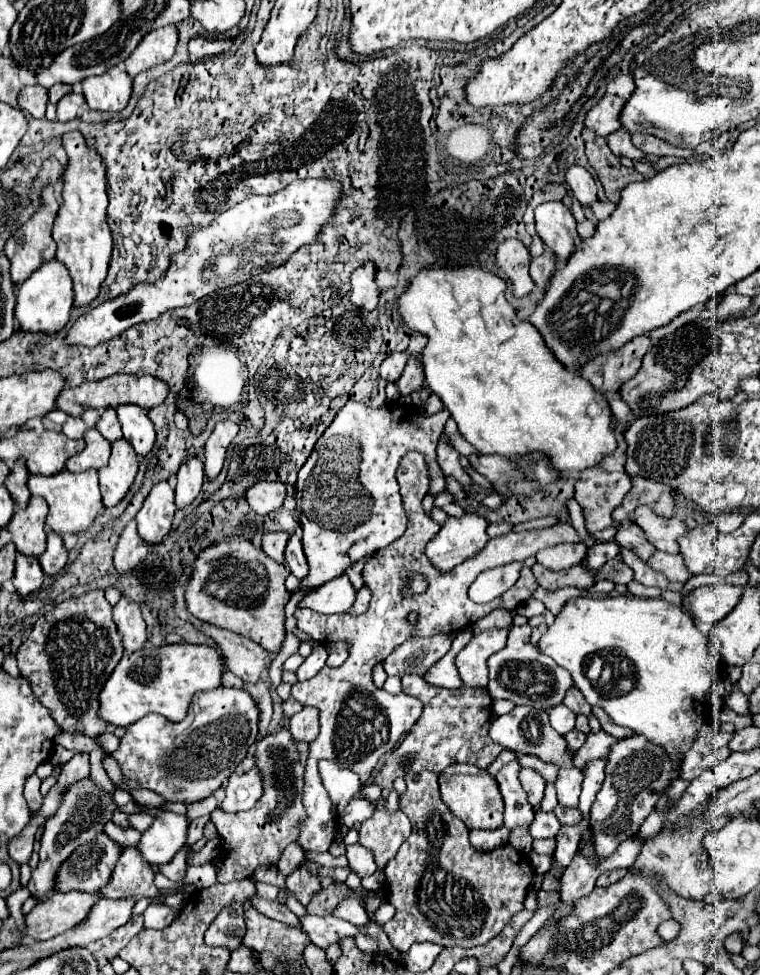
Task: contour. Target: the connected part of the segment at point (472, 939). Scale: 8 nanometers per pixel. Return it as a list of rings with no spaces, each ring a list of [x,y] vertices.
[[[409,771],[409,775],[405,775],[405,781],[407,791],[399,795],[399,809],[405,815],[409,815],[413,831],[399,847],[397,855],[385,867],[387,901],[395,905],[397,913],[393,915],[393,919],[385,923],[383,929],[391,945],[401,953],[405,953],[413,943],[423,941],[433,941],[441,947],[485,945],[489,939],[503,931],[503,927],[511,921],[513,915],[517,915],[523,909],[523,901],[535,877],[535,871],[511,845],[503,845],[485,853],[477,851],[469,843],[469,829],[465,827],[465,823],[451,815],[449,807],[445,807],[445,803],[441,801],[437,775],[433,771]]]

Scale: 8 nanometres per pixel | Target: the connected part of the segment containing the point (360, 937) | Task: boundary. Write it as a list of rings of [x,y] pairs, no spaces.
[[[357,933],[353,939],[355,939],[357,947],[359,947],[361,951],[365,951],[365,953],[377,953],[377,951],[379,951],[379,947],[377,947],[377,939],[373,939],[371,935]]]

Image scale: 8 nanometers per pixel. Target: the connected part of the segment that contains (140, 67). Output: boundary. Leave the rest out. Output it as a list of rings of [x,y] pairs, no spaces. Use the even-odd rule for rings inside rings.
[[[175,25],[159,27],[149,31],[141,43],[135,47],[135,51],[125,59],[125,71],[129,77],[135,77],[137,73],[163,63],[173,57],[177,47],[177,29]]]

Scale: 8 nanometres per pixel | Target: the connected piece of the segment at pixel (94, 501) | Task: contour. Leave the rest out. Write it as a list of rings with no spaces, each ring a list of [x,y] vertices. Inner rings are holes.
[[[67,469],[55,473],[55,475],[29,475],[27,487],[33,495],[39,495],[47,501],[49,505],[49,513],[47,513],[47,525],[55,531],[55,533],[79,533],[85,531],[93,519],[97,517],[97,513],[103,509],[101,503],[101,491],[97,487],[97,471],[95,469],[87,469],[81,473],[71,473]]]

